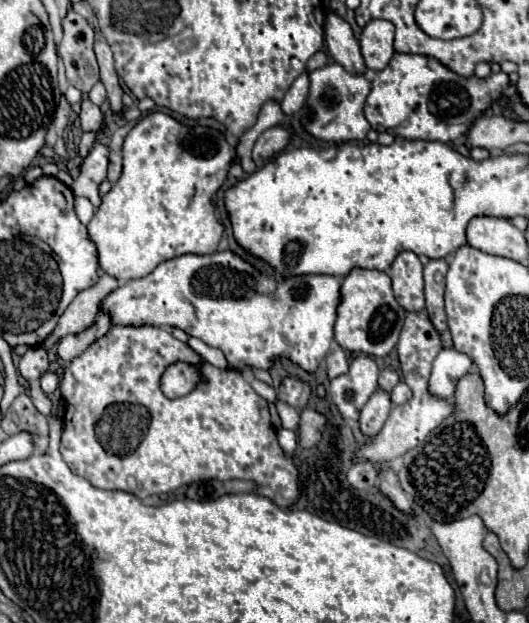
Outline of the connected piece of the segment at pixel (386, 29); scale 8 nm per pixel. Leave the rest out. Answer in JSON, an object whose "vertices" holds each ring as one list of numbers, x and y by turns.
{"vertices":[[370,20,364,26,360,34,360,46,366,66,370,70,380,70,390,62,394,54,392,42,394,42,394,26,388,20]]}

